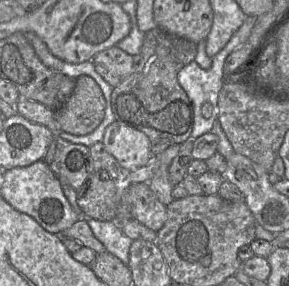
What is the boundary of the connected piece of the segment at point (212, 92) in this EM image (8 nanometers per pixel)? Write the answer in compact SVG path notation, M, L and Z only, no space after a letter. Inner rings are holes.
M247 16L244 23L232 35L228 43L214 57L210 58L206 53L206 40L200 40L197 43L197 53L195 59L184 66L178 73L178 82L188 95L193 104L194 124L191 131L191 138L196 139L199 136L211 132L212 126L218 116L218 97L219 92L224 84L223 65L227 56L236 48L245 43L255 25L256 17ZM209 102L212 106L212 112L209 117L204 117L201 112L202 105Z

